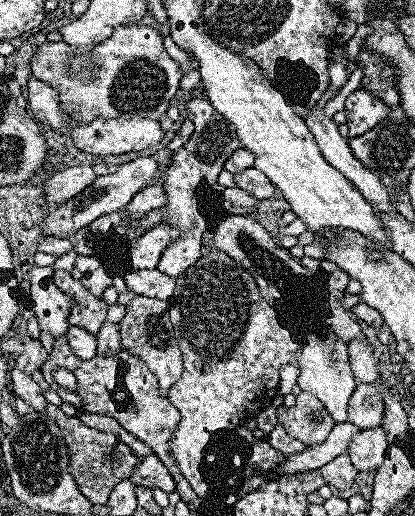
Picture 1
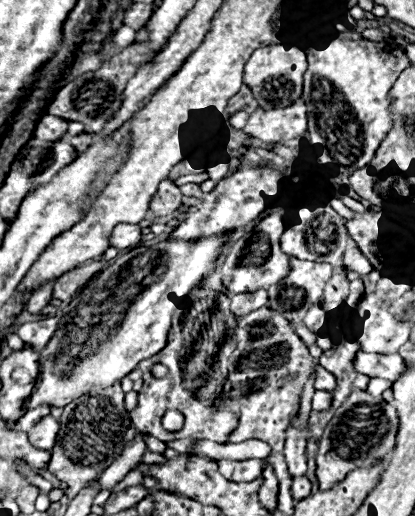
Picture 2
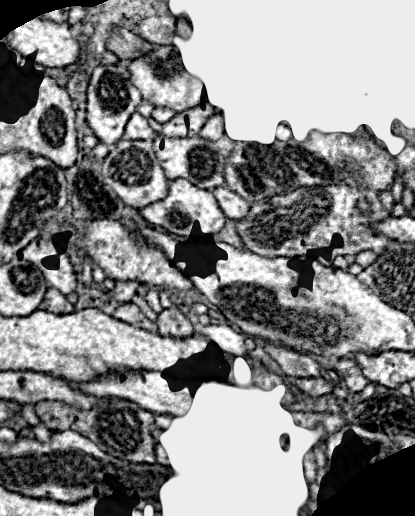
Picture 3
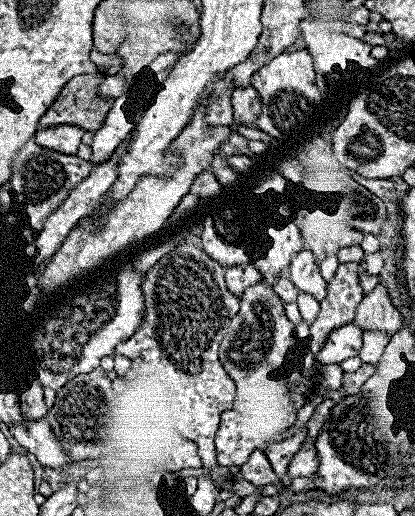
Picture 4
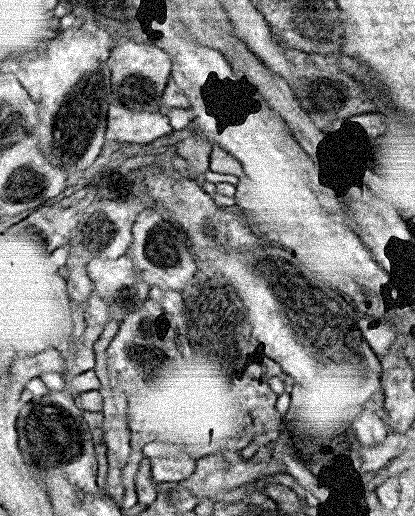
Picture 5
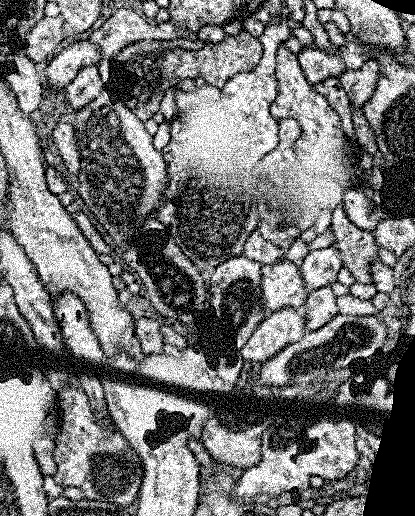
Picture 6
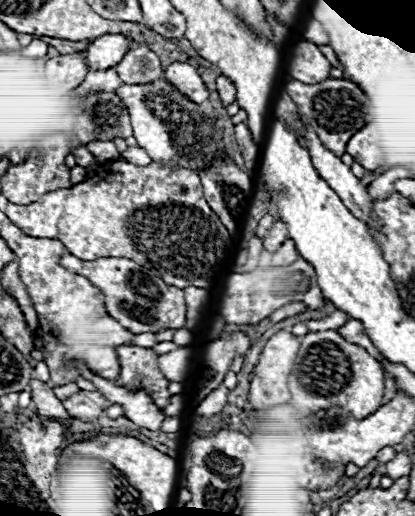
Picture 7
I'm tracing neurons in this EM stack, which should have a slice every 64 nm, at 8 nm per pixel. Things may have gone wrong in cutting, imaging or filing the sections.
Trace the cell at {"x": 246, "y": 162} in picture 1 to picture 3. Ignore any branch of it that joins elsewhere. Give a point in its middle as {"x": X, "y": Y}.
{"x": 131, "y": 313}

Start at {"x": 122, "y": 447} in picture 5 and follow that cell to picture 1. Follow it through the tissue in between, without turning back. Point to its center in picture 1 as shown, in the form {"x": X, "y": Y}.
{"x": 109, "y": 338}

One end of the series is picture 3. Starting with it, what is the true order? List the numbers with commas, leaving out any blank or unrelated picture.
3, 2, 5, 4, 6, 7, 1

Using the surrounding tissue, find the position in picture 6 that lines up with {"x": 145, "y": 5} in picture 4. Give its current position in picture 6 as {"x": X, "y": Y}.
{"x": 78, "y": 479}

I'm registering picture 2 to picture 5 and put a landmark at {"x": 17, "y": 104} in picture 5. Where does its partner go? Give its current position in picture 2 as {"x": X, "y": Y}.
{"x": 397, "y": 104}

